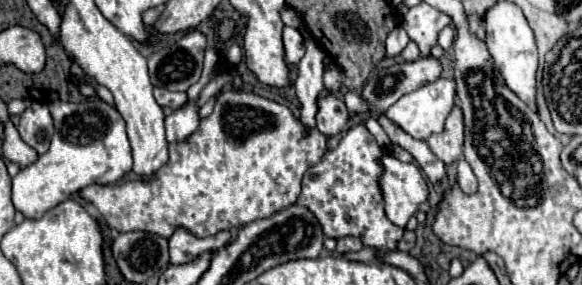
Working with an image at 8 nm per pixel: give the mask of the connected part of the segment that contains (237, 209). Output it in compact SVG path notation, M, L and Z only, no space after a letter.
M224 91L218 101L216 101L216 107L214 111L204 117L200 121L200 127L198 131L188 139L188 141L182 141L182 143L172 143L170 145L170 159L168 163L150 179L150 181L126 181L122 185L90 185L90 187L84 187L80 191L80 197L86 199L88 203L96 205L96 209L100 211L100 215L106 219L106 223L116 229L116 231L148 231L148 233L156 233L160 237L170 237L174 233L176 227L186 227L188 231L192 231L194 235L198 237L210 237L210 235L216 235L218 231L228 231L232 227L242 227L254 219L262 219L262 217L270 217L274 213L278 213L280 209L286 209L288 205L296 203L298 195L300 195L300 181L302 181L302 175L314 165L318 163L324 153L326 153L326 143L328 143L328 137L322 135L316 127L312 129L306 129L302 125L302 121L298 117L294 117L294 113L286 107L286 105L280 105L276 101L270 101L270 99L264 99L264 97L258 97L254 93L244 93L244 91Z

